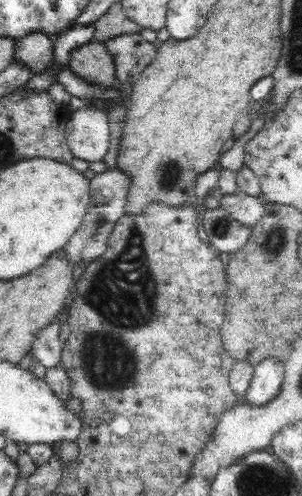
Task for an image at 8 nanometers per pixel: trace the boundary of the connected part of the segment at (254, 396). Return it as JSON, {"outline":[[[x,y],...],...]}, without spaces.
{"outline":[[[276,357],[264,359],[254,367],[254,379],[242,397],[246,397],[246,403],[252,405],[268,403],[278,395],[284,383],[284,375],[286,375],[286,365],[282,361],[278,361]]]}

